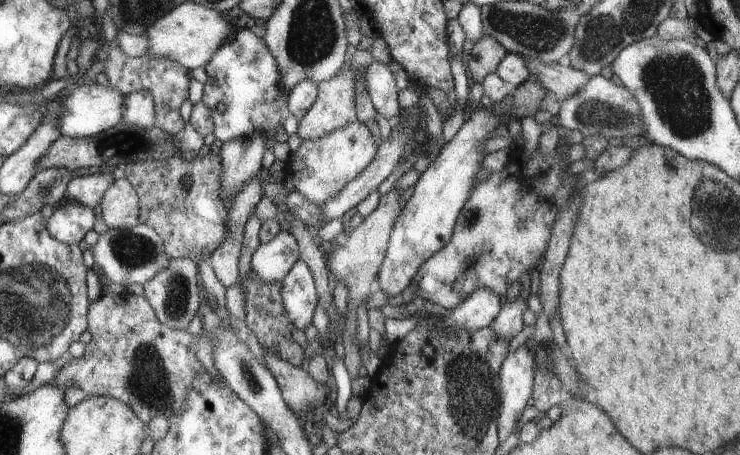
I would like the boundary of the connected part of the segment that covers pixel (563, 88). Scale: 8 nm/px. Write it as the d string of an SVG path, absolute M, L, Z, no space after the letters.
M524 58L531 74L536 75L544 88L556 96L560 105L584 88L592 78L587 72L571 66L565 67L559 63L542 64L540 61Z

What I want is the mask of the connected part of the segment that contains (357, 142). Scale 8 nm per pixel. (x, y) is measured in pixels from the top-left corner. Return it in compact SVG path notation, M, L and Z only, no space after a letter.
M359 120L321 136L318 140L301 141L298 150L291 153L290 159L294 162L294 188L313 203L325 204L328 198L336 196L351 180L370 166L378 154L378 148L370 130L362 126Z

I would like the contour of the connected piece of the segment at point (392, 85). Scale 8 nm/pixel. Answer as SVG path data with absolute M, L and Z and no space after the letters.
M374 61L365 72L368 95L374 109L387 120L400 115L399 91L388 65Z

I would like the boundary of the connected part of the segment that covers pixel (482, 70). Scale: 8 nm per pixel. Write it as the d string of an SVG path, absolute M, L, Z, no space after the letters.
M482 35L470 50L468 76L471 82L482 84L487 74L496 73L497 66L507 55L507 50L493 36Z

